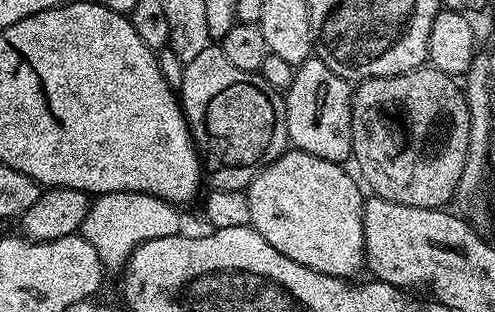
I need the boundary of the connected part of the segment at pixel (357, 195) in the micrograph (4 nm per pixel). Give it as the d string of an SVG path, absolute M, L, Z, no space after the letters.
M291 148L277 160L267 162L248 184L245 193L249 200L251 225L261 236L265 236L265 240L269 240L269 244L273 244L273 248L277 248L277 252L297 264L305 264L305 268L351 280L359 269L364 269L367 249L363 235L365 194L359 191L356 175L351 175L347 168L337 162L321 160L321 156Z

